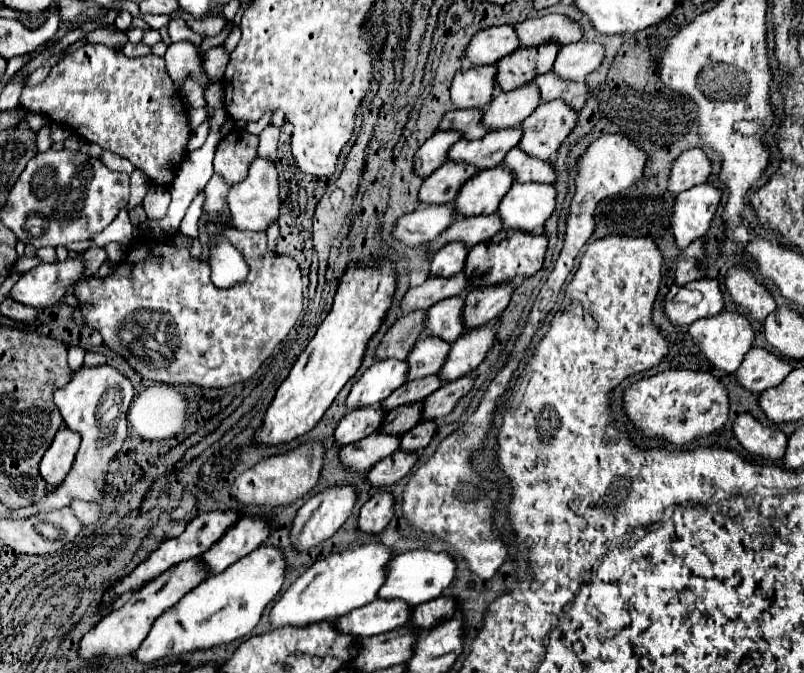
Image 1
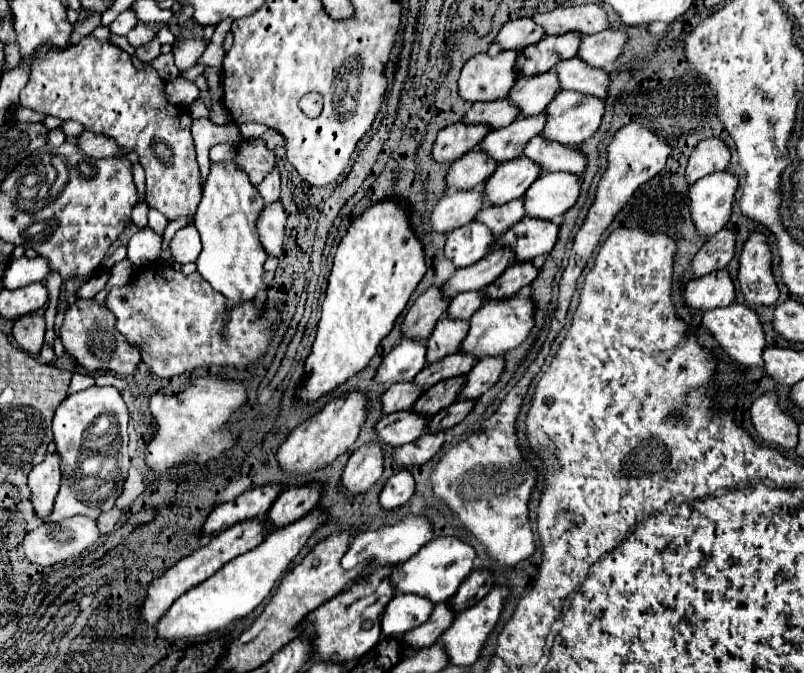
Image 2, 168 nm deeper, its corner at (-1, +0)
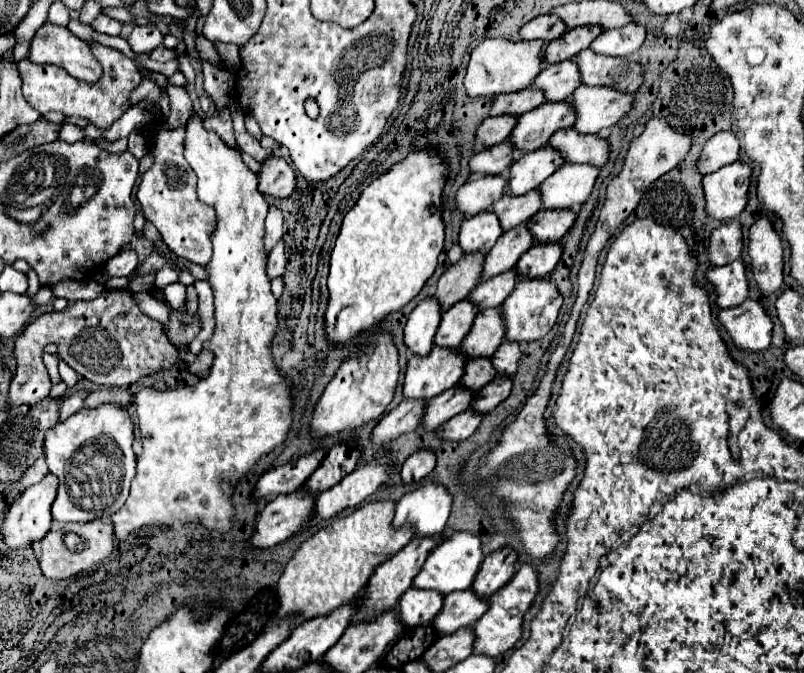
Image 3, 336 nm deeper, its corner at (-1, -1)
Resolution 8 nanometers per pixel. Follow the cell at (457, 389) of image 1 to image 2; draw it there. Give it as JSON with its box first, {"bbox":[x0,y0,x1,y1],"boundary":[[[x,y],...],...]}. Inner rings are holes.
{"bbox":[461,357,505,399],"boundary":[[[485,357],[479,359],[477,365],[467,373],[467,385],[461,391],[465,399],[477,399],[485,391],[489,391],[505,371],[505,357]]]}

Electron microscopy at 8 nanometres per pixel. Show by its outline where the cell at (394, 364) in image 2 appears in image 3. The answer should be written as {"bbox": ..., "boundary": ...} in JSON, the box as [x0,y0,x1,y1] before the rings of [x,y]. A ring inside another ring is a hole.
{"bbox":[405,298,441,356],"boundary":[[[425,298],[419,306],[411,312],[407,326],[405,326],[405,346],[411,354],[429,356],[433,348],[433,336],[437,332],[441,320],[441,310],[435,298]]]}

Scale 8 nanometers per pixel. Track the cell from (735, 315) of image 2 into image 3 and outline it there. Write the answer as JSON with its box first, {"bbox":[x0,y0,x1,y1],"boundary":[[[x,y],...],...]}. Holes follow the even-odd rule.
{"bbox":[717,298,773,352],"boundary":[[[747,298],[735,308],[719,310],[717,318],[729,332],[735,348],[749,352],[761,352],[769,348],[773,322],[759,302]]]}

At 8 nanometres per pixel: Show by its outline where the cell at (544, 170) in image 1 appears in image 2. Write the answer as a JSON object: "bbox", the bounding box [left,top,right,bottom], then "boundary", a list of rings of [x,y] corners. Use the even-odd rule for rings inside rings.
{"bbox":[525,135,587,175],"boundary":[[[541,135],[527,143],[525,155],[539,163],[543,171],[569,171],[573,175],[581,175],[587,167],[587,159],[581,149],[561,147],[561,143],[545,143]]]}

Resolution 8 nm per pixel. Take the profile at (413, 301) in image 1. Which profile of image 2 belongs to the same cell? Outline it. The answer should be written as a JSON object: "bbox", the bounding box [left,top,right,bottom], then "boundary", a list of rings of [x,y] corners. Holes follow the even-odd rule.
{"bbox":[443,247,515,297],"boundary":[[[509,247],[495,249],[475,265],[457,269],[457,273],[443,285],[445,295],[455,297],[457,293],[463,293],[463,291],[481,291],[489,283],[493,283],[513,263],[515,263],[513,249]]]}

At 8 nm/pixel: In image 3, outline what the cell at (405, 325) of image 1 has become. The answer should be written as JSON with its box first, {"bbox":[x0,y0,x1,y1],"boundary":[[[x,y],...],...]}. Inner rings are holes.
{"bbox":[433,254,485,312],"boundary":[[[481,254],[463,256],[461,262],[447,268],[447,272],[439,278],[433,296],[437,298],[441,312],[447,312],[459,300],[465,300],[469,292],[477,286],[477,278],[483,268],[483,258],[485,256]]]}

